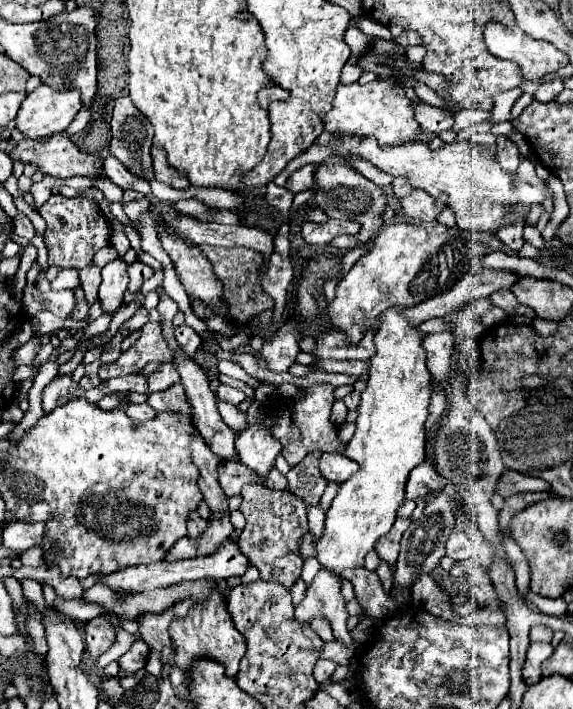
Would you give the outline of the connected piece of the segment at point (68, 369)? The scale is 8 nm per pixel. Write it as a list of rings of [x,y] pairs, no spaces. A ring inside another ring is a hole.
[[[77,351],[68,362],[60,365],[57,375],[73,373],[77,366],[82,362],[84,353],[85,351]]]

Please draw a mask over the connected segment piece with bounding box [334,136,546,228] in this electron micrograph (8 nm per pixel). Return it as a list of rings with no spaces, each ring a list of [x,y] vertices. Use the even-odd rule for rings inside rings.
[[[340,136],[342,146],[334,148],[336,156],[352,154],[370,160],[376,168],[388,172],[390,176],[406,176],[414,188],[426,190],[434,198],[446,198],[446,206],[456,212],[456,220],[466,228],[466,216],[472,216],[472,204],[492,216],[494,226],[500,222],[514,222],[526,218],[534,204],[542,206],[546,200],[544,188],[524,182],[518,174],[506,172],[500,168],[496,158],[490,158],[482,152],[480,146],[470,146],[470,142],[444,144],[440,150],[432,152],[426,142],[410,142],[402,146],[382,148],[374,138],[344,138]]]

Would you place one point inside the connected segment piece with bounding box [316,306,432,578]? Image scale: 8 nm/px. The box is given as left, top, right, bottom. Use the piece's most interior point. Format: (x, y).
(389, 441)

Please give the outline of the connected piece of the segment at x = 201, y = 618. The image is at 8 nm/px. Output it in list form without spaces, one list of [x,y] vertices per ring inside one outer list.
[[[212,592],[212,596],[208,598],[208,602],[198,602],[188,610],[188,616],[182,620],[174,620],[170,624],[170,636],[174,642],[174,650],[176,650],[176,664],[180,666],[180,670],[184,672],[184,676],[188,678],[188,670],[192,670],[194,662],[210,658],[220,662],[226,668],[226,674],[230,678],[234,678],[238,674],[238,666],[240,660],[246,652],[246,642],[244,636],[234,628],[234,622],[226,610],[224,598],[218,592]]]

